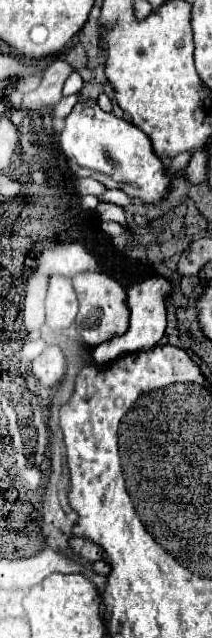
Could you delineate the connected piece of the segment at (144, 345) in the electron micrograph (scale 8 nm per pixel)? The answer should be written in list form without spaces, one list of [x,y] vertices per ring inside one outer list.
[[[121,275],[113,276],[127,290],[127,306],[131,308],[129,316],[129,330],[123,336],[113,338],[111,342],[104,342],[97,346],[92,352],[92,358],[95,362],[102,364],[123,356],[131,352],[141,352],[157,346],[165,334],[165,296],[171,290],[171,284],[165,278],[147,278],[143,282],[126,282]]]

